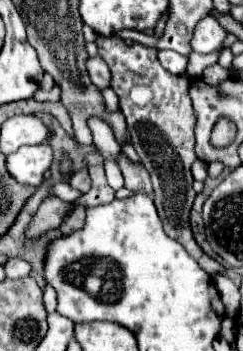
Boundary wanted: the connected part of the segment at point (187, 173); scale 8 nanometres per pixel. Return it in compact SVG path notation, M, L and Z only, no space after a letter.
M99 36L97 38L99 56L107 62L111 70L111 88L119 96L121 112L127 118L127 128L131 134L131 144L139 154L145 170L151 174L155 188L155 206L163 220L165 232L179 240L181 246L197 260L197 264L207 272L223 272L225 268L209 258L193 240L189 228L189 210L195 200L191 164L195 162L195 110L191 106L191 98L187 92L189 78L181 78L165 70L157 60L157 50L141 44L125 44L119 36Z

